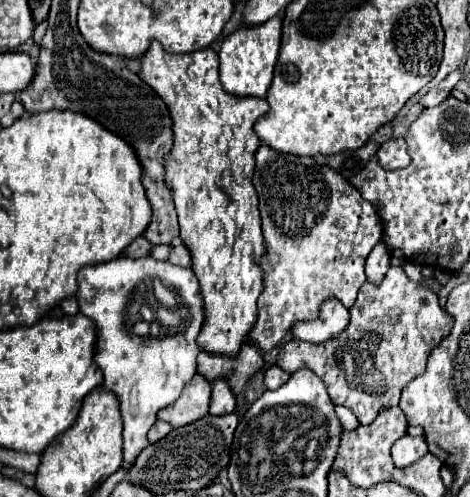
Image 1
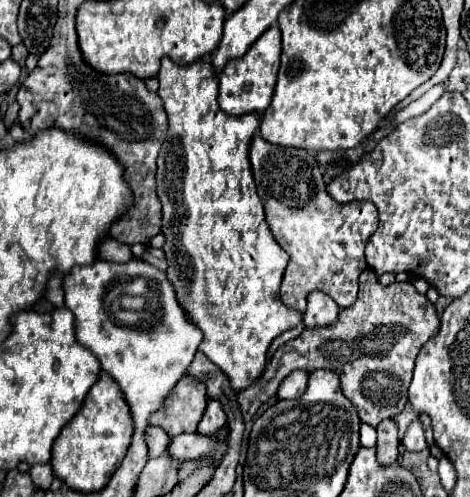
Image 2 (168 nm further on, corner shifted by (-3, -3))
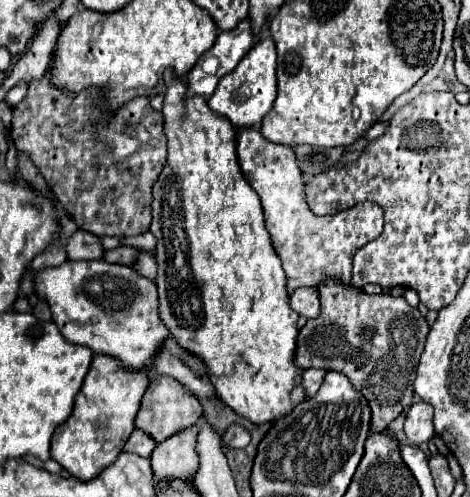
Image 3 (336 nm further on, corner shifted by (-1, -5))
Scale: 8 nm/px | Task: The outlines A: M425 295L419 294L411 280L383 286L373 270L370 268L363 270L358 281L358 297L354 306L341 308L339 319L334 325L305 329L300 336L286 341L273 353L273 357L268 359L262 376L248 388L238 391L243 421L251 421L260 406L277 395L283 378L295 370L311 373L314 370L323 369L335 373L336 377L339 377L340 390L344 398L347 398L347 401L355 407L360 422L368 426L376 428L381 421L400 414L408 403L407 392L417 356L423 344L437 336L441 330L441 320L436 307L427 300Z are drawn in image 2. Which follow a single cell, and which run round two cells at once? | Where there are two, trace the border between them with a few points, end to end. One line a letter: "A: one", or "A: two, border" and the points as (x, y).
A: one

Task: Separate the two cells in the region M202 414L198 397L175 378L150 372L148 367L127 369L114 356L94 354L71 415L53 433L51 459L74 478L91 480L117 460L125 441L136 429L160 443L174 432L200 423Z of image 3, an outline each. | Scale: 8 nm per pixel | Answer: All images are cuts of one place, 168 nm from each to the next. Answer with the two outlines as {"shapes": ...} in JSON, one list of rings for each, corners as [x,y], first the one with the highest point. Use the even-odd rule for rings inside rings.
{"shapes":[[[[94,354],[81,390],[77,393],[71,415],[53,433],[51,459],[74,478],[91,480],[117,460],[125,441],[135,431],[135,417],[150,382],[150,369],[125,368],[114,356]]],[[[149,372],[149,377],[147,391],[143,395],[139,412],[135,417],[135,429],[141,429],[142,432],[151,436],[155,443],[160,443],[167,440],[174,432],[200,423],[203,408],[198,397],[171,376]]]]}

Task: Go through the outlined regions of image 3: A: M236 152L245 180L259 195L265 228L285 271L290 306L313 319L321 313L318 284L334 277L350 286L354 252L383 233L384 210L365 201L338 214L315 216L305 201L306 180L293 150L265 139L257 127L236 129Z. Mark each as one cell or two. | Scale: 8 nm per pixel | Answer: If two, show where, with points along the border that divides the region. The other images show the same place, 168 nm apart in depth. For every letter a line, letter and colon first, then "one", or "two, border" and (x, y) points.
A: two, border (317, 288), (301, 286), (290, 293)

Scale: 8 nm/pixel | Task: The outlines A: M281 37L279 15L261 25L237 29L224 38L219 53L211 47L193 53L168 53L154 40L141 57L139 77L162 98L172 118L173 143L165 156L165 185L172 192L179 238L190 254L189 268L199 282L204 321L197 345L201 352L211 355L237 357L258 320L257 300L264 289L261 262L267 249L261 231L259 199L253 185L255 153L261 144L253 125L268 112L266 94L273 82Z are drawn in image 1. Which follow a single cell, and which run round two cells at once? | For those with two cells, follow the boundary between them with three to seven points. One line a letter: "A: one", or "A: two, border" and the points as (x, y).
A: two, border (218, 53), (219, 81), (227, 92), (235, 96), (258, 96), (265, 98)

